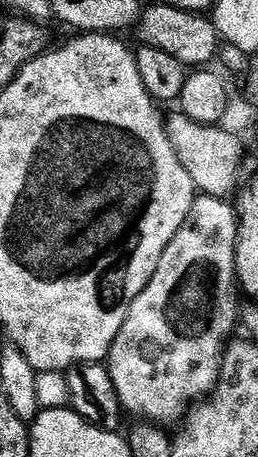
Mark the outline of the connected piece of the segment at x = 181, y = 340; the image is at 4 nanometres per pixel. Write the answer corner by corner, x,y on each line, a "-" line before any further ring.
199,194
195,198
184,225
180,225
180,229
176,233
176,237
172,237
168,249
164,249
148,285
138,294
136,301
132,301
132,305
128,309
128,317
124,321
116,341
110,347
108,370
123,408
127,412
138,413
140,414
138,416
145,417
159,425
174,422
177,424
185,416
188,405
201,400
213,391
214,385
218,381
218,370
222,367
222,353
226,349
228,340
235,334
234,325
236,327
239,322
240,300
238,301
237,297
234,296
234,291
236,292
234,266
236,265
236,245
238,244
238,213
233,202
226,202
230,201
217,195

